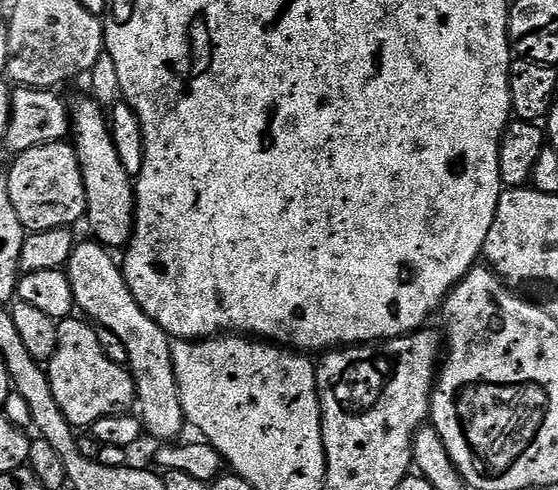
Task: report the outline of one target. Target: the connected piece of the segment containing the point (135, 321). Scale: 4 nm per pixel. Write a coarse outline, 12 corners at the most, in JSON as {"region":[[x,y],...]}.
{"region":[[79,241],[75,307],[127,349],[147,435],[187,425],[170,335],[136,304],[119,259]]}

